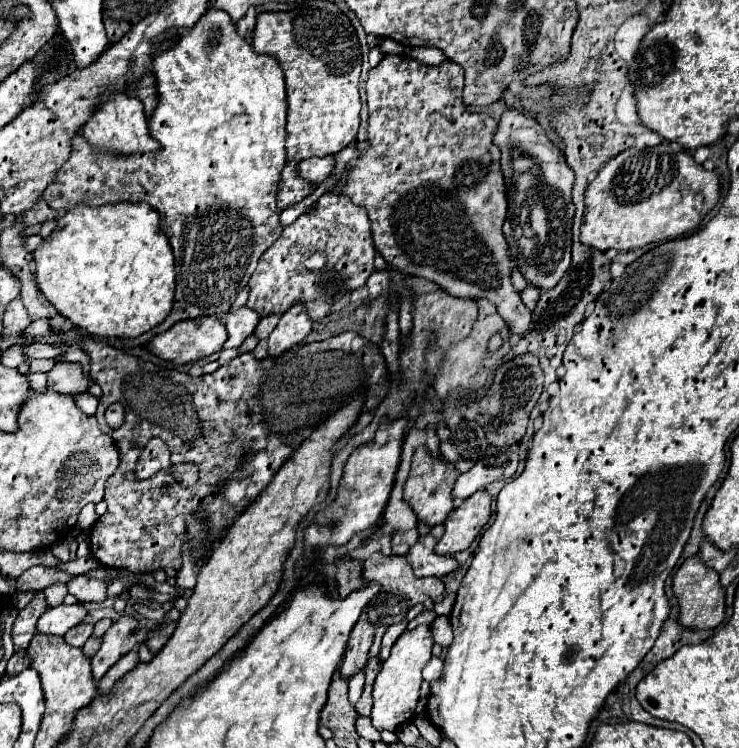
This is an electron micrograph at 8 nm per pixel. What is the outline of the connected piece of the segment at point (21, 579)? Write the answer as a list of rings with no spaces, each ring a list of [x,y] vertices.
[[[32,566],[16,578],[16,590],[20,590],[20,592],[44,590],[46,586],[50,586],[54,582],[66,582],[68,578],[70,578],[70,574],[66,574],[66,572],[46,568],[46,566]]]

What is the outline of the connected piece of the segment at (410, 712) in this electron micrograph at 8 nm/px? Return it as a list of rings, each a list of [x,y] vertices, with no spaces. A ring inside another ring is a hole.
[[[418,626],[416,630],[406,630],[392,646],[390,658],[382,662],[380,672],[376,674],[374,688],[372,688],[372,726],[382,732],[382,730],[398,730],[402,724],[410,722],[414,717],[414,708],[420,696],[420,682],[422,682],[422,666],[430,660],[432,656],[432,634],[430,626]]]

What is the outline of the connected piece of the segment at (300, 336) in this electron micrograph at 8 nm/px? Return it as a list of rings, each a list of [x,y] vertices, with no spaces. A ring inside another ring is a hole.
[[[294,304],[290,310],[286,310],[274,328],[274,332],[268,336],[268,354],[280,356],[288,348],[294,348],[304,342],[304,338],[310,334],[312,322],[306,316],[306,310],[302,304]]]

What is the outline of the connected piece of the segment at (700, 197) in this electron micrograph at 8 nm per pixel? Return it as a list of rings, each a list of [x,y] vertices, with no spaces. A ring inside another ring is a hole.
[[[662,140],[650,148],[628,148],[608,160],[584,194],[586,214],[580,242],[596,250],[636,250],[652,242],[666,242],[696,230],[720,200],[716,172],[704,170],[694,158],[678,150],[676,142]]]

